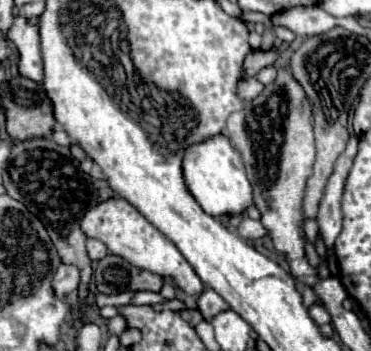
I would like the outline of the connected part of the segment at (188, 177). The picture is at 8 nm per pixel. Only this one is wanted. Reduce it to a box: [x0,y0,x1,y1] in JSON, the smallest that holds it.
[183,135,251,217]

